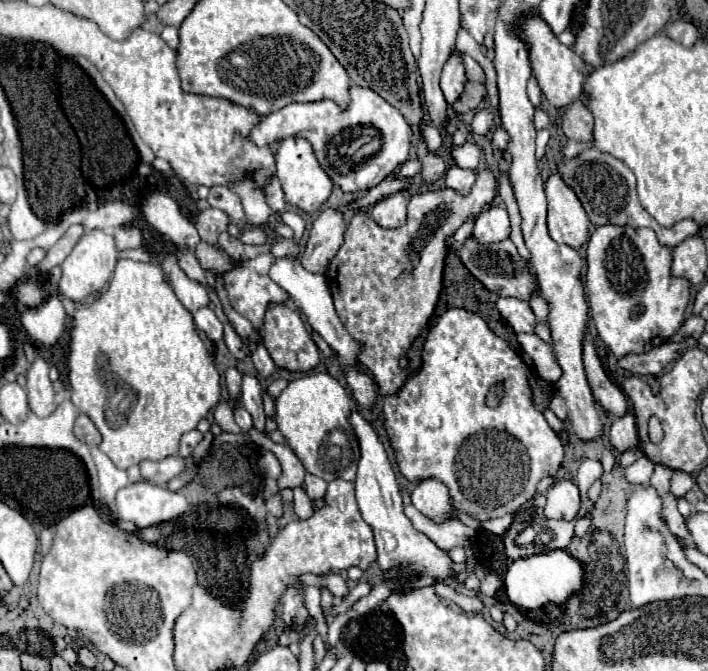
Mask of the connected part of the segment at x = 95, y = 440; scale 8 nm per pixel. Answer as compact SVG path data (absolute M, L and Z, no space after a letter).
M84 413L76 419L74 435L76 435L82 443L88 443L88 445L92 445L92 447L96 447L96 445L102 441L100 431L98 431L98 429L96 429L96 425L90 421L90 417L88 417L88 415L84 415Z

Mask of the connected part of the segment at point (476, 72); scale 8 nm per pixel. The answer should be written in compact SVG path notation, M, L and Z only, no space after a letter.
M462 55L462 59L464 59L464 65L466 65L466 77L468 77L468 81L484 83L486 79L484 79L484 71L482 71L482 67L480 67L470 55Z

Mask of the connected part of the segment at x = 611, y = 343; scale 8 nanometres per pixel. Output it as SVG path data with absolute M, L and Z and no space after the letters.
M602 225L588 241L586 261L586 293L592 321L600 339L618 359L630 353L648 353L680 329L690 303L690 283L670 273L672 251L658 243L652 229Z

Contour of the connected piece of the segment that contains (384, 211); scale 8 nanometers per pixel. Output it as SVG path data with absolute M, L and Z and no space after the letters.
M396 193L396 195L390 195L388 199L380 199L380 203L372 207L370 215L380 227L396 229L406 223L406 205L408 205L406 195Z

